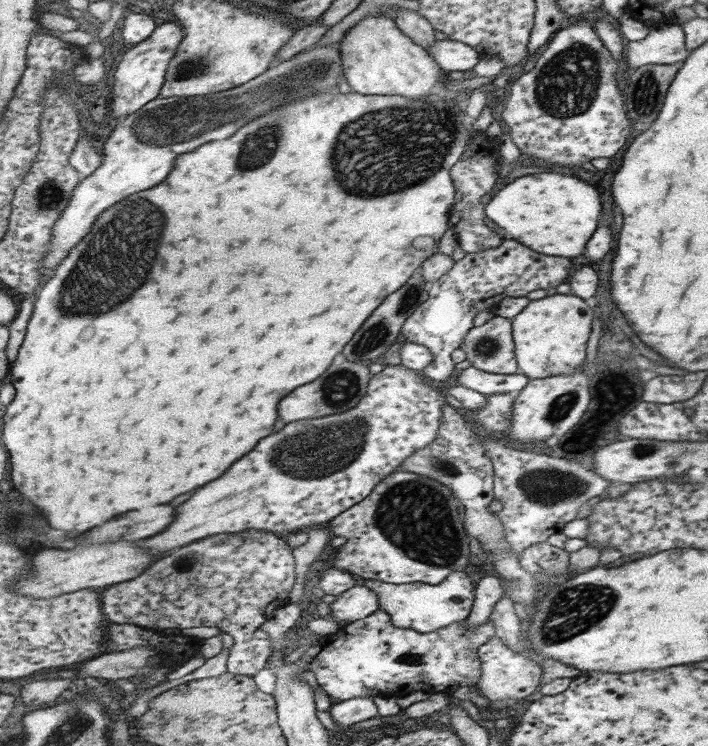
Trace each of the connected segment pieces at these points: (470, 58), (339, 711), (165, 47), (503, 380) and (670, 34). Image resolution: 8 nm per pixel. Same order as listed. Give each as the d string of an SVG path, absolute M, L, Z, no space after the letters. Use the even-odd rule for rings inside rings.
M449 38L437 40L427 51L444 72L472 70L484 56L468 44Z
M370 696L350 698L343 702L333 702L329 708L331 717L339 730L347 730L349 727L369 719L375 719L379 714L377 704Z
M163 23L158 25L146 41L134 45L124 53L114 73L112 98L109 102L113 106L113 117L128 117L130 114L137 113L162 94L162 89L166 85L167 70L185 36L185 30L180 23Z
M473 366L462 370L456 378L457 384L477 392L493 394L516 394L522 391L530 381L528 376L517 374L493 374Z
M647 24L647 36L637 42L625 41L623 64L626 71L647 64L671 65L687 58L680 24Z

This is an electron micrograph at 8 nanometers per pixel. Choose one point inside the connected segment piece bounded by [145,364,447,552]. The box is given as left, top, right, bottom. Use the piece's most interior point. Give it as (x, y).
(312, 471)

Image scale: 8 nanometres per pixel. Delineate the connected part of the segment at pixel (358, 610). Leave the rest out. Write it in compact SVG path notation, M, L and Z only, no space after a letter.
M356 585L348 592L335 597L329 604L330 616L326 619L335 622L339 627L344 627L345 621L349 624L372 616L380 610L379 595L369 586Z

